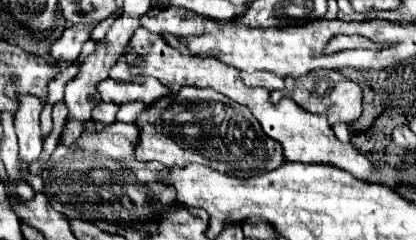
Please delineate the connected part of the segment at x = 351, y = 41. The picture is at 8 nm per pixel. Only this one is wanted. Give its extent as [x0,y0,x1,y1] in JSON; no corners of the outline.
[326,36,374,54]

